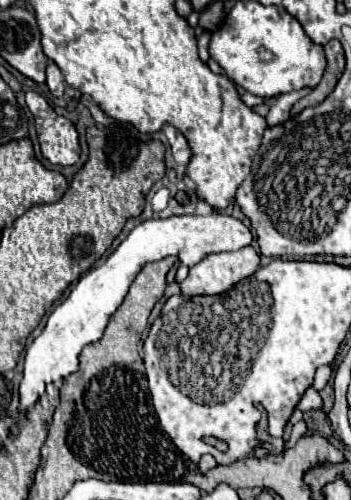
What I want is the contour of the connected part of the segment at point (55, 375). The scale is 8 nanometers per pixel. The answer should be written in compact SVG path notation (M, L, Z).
M212 211L206 217L172 215L166 219L146 219L140 225L136 225L102 265L86 271L78 279L76 287L70 291L66 301L56 305L54 311L50 313L48 323L40 337L36 337L34 343L28 347L24 361L26 373L20 385L20 407L22 409L32 407L34 401L44 391L44 385L64 379L66 375L78 369L78 355L82 347L88 343L96 343L102 337L108 319L120 307L128 293L130 283L146 263L174 255L180 259L182 265L192 267L210 253L238 251L250 245L250 241L252 233L242 221L218 211Z

